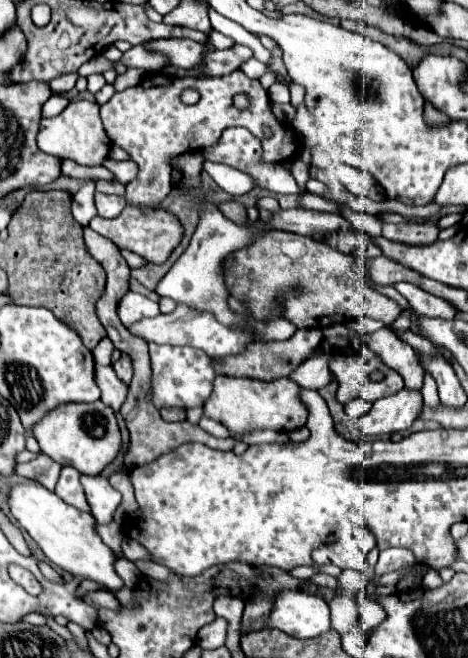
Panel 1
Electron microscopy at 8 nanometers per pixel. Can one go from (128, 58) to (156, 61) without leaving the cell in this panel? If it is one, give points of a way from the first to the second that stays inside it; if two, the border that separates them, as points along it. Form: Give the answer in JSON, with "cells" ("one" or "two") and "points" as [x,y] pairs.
{"cells":"one","points":[[141,60]]}

